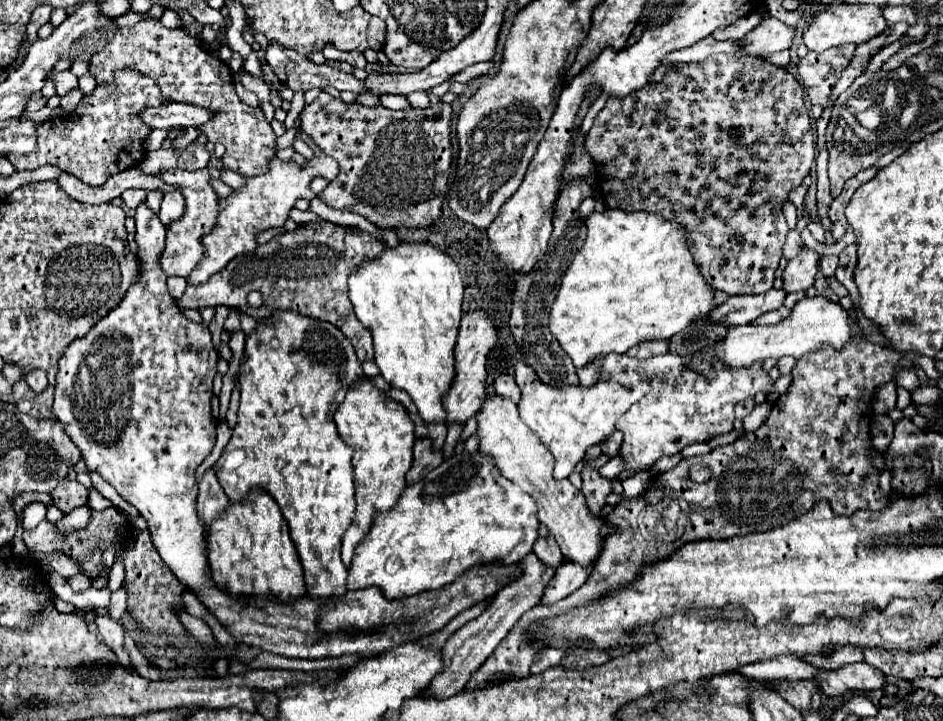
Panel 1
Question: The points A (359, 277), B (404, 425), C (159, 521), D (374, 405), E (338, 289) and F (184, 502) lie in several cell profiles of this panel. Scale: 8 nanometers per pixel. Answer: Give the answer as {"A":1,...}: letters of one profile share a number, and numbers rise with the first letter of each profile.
{"A":1,"B":2,"C":3,"D":2,"E":4,"F":3}

